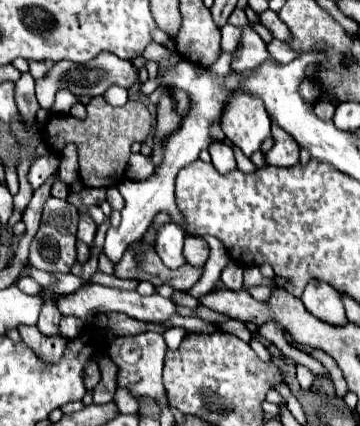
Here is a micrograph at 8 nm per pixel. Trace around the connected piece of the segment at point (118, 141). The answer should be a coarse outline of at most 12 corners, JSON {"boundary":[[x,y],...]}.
{"boundary":[[102,95],[86,119],[52,115],[44,143],[76,143],[82,183],[116,187],[150,135],[140,101]]}

